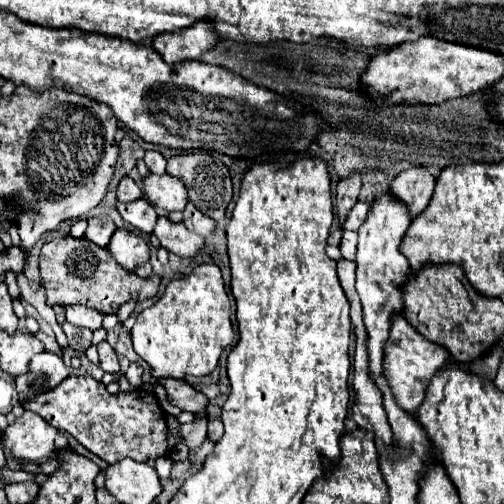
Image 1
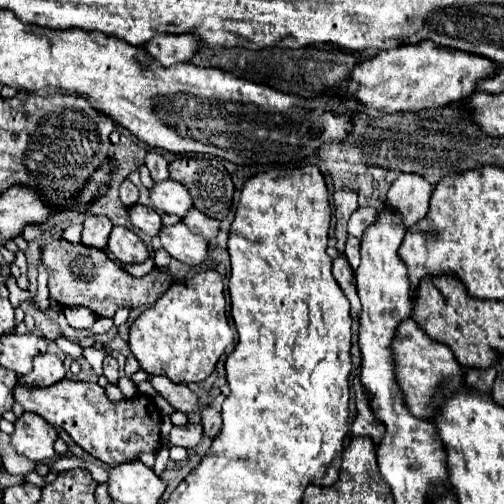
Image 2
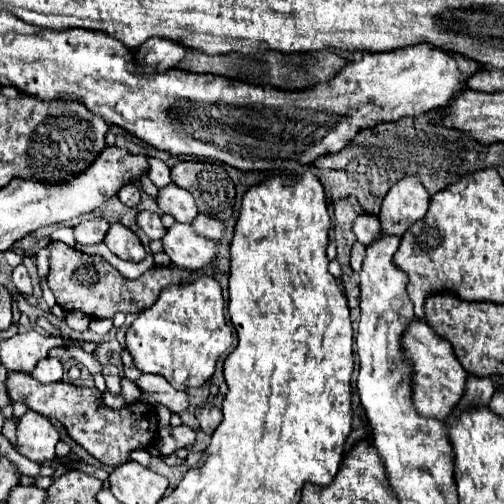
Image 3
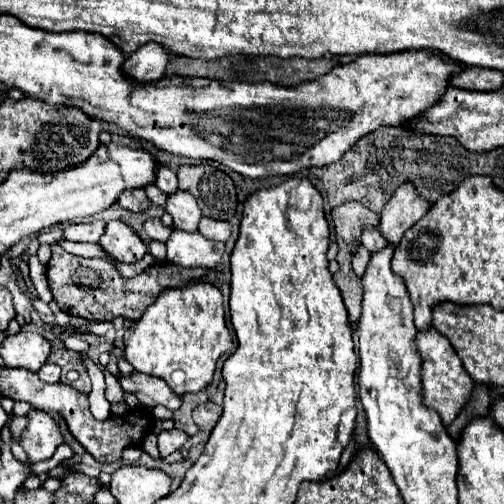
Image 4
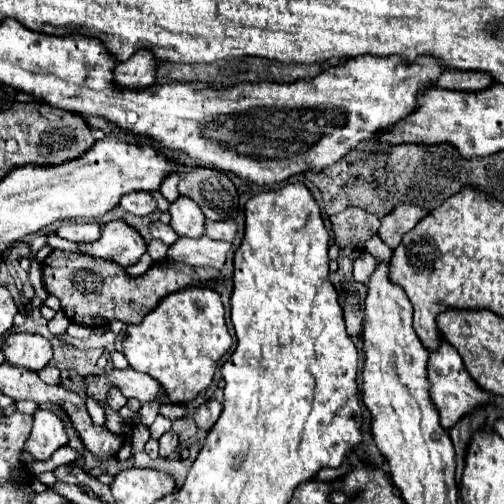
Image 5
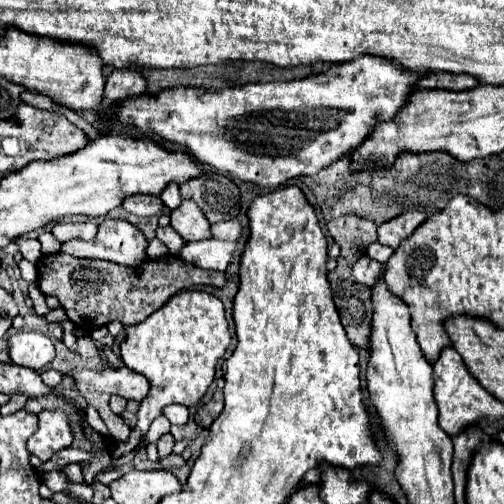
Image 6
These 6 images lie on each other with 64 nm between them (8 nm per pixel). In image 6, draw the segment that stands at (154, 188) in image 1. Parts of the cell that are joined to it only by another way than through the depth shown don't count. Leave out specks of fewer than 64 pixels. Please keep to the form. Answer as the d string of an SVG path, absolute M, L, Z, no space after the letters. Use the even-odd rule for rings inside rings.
M184 200L180 204L180 208L172 210L172 216L170 218L172 218L170 220L170 226L186 242L198 242L198 240L212 238L210 224L208 224L206 216L200 212L200 208L196 208L196 204L192 204L192 200Z

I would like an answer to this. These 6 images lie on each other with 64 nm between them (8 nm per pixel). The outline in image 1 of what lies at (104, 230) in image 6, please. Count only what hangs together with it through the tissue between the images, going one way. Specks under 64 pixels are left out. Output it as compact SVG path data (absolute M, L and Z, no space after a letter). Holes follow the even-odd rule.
M118 228L112 234L108 250L116 258L116 262L120 266L124 266L126 270L134 270L136 266L146 264L148 256L150 256L146 240L126 228Z

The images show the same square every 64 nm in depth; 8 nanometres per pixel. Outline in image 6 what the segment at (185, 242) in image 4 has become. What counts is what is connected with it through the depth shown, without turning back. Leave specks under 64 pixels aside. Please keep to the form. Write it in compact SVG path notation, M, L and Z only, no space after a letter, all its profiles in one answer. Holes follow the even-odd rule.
M210 238L210 240L200 240L196 244L186 244L186 248L180 250L180 258L204 270L224 272L232 262L234 250L236 242L220 242L216 238Z

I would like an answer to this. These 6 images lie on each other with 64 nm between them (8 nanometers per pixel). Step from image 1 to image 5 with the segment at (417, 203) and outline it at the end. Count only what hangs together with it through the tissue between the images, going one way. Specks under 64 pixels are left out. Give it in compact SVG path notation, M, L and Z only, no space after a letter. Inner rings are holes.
M398 204L394 208L394 212L390 212L388 216L382 218L378 236L382 238L382 242L386 242L390 248L396 248L402 242L402 236L406 232L410 232L428 212L412 206L412 204Z

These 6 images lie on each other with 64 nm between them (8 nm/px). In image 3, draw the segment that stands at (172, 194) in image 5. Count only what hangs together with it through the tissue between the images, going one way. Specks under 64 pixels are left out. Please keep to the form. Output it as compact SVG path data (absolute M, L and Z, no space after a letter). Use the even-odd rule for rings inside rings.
M148 158L150 162L150 180L154 182L156 188L166 188L172 184L172 178L170 178L170 168L162 162L162 160L156 160L156 158Z

